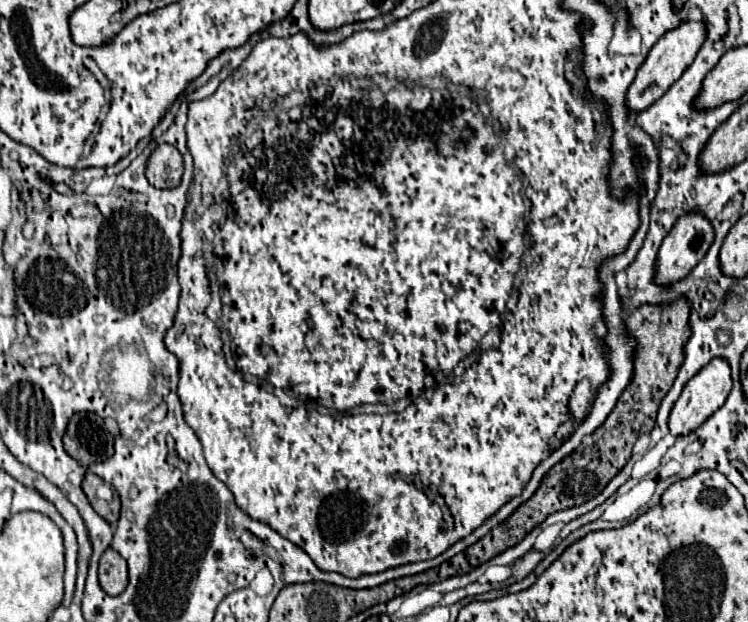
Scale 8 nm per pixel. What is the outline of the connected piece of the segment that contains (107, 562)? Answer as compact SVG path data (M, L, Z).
M106 549L100 557L100 587L108 595L120 595L128 585L128 567L126 561L114 549Z

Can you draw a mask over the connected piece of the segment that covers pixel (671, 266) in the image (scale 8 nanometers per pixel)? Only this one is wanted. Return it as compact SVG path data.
M692 211L692 213L682 215L660 245L658 265L656 265L656 269L658 269L656 283L668 285L668 283L674 283L674 281L686 277L692 271L692 267L706 255L708 247L712 245L712 239L714 239L712 223L708 223L708 219L700 211Z

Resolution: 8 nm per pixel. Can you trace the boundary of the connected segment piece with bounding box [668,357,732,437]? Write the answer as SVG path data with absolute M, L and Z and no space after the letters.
M716 357L712 359L706 367L702 367L682 389L678 401L674 403L672 407L672 413L670 413L670 421L668 421L668 427L670 427L670 433L672 435L688 435L690 431L694 431L696 427L700 427L712 413L716 413L728 393L732 389L732 377L730 377L730 367L728 367L728 361L722 359L722 357Z

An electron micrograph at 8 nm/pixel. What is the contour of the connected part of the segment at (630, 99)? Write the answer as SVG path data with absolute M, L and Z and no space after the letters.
M684 21L680 23L676 29L668 31L666 35L662 35L658 39L658 43L652 47L652 51L648 53L644 65L638 69L638 75L634 79L634 83L628 89L626 95L626 103L630 107L630 111L644 111L646 107L650 107L656 99L660 99L668 87L680 79L680 75L686 71L686 67L694 61L698 49L702 47L706 39L706 27L704 21Z

